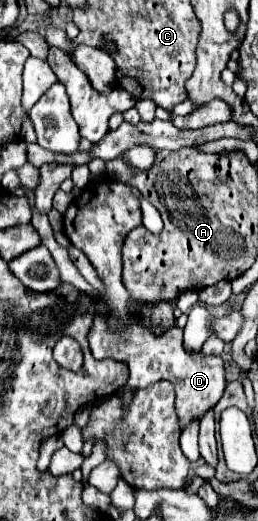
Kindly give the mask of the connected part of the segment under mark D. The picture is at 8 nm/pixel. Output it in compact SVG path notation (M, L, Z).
M21 187L25 191L25 199L31 205L33 211L33 219L31 225L41 231L41 239L43 245L49 247L59 271L61 271L61 279L65 283L71 283L77 291L81 291L83 295L87 295L93 303L95 303L95 319L93 319L93 327L89 329L89 351L95 359L105 359L105 357L115 357L119 361L125 361L129 365L129 381L127 385L131 389L141 389L141 387L149 387L159 379L167 379L175 385L177 391L177 417L181 423L181 431L187 429L187 425L195 419L201 419L209 409L213 409L219 399L223 397L225 391L225 369L223 369L223 359L221 357L213 357L213 355L203 355L203 353L189 353L183 347L183 333L179 327L173 327L169 331L165 331L161 337L155 337L149 329L145 329L143 325L131 323L125 329L113 329L107 323L107 317L111 315L109 305L105 305L105 301L101 301L99 293L81 277L81 273L77 271L77 267L73 265L73 261L67 255L67 249L63 249L61 245L57 245L57 241L53 239L53 231L51 225L47 221L47 213L37 213L37 209L33 209L33 189Z

